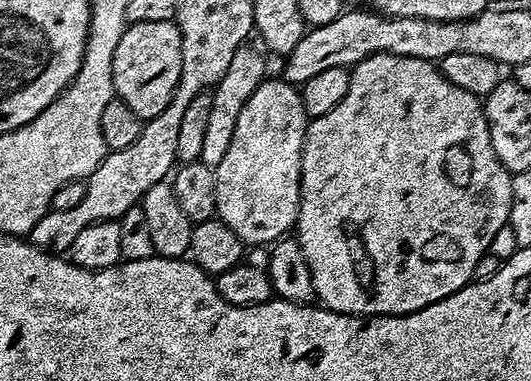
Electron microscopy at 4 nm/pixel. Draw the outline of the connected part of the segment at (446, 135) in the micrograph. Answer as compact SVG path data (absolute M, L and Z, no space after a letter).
M378 53L377 55L366 57L360 63L357 63L355 67L351 68L350 89L346 89L346 97L342 97L342 101L338 101L338 105L334 105L334 109L330 109L330 113L311 120L308 125L308 131L304 134L304 152L302 153L302 169L300 170L300 212L296 218L294 235L295 238L300 240L300 248L306 257L306 265L310 265L310 277L314 281L316 299L329 311L337 311L343 315L371 317L373 315L409 315L426 305L430 305L434 301L442 301L446 297L450 297L455 291L460 291L463 287L467 287L469 283L473 282L478 261L482 261L482 257L488 254L488 246L494 238L494 233L502 226L508 225L511 188L512 175L504 168L502 161L498 161L498 157L494 153L494 145L490 141L490 129L484 116L484 105L481 96L474 93L466 93L466 89L458 89L458 85L446 81L446 77L435 62L426 59L415 59L414 57L398 57L390 53Z

